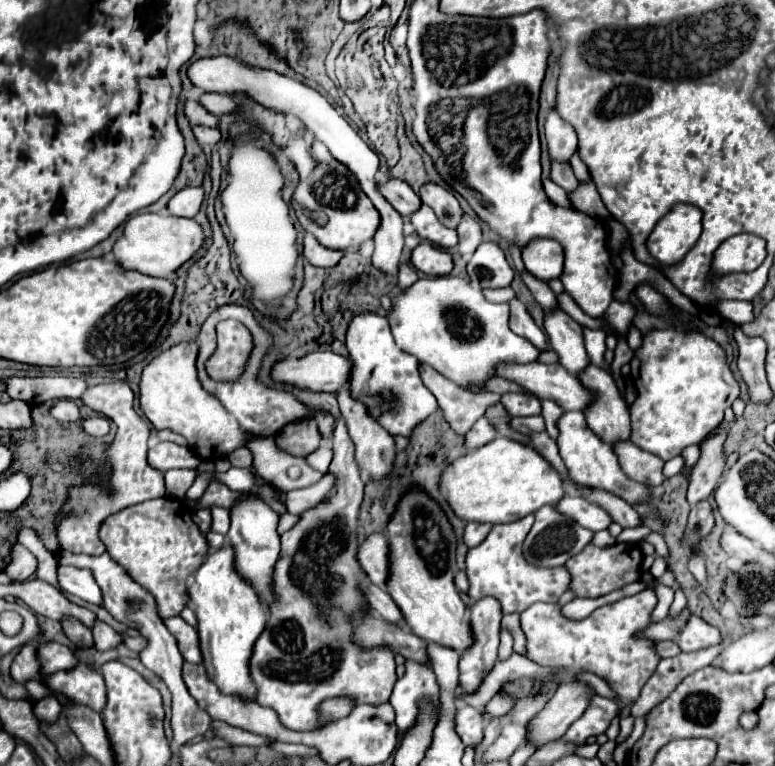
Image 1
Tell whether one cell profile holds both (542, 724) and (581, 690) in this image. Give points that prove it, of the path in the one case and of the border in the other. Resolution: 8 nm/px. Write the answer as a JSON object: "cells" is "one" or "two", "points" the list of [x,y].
{"cells":"one","points":[[570,701]]}

